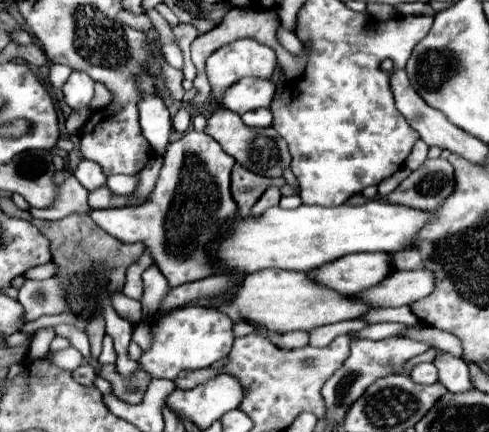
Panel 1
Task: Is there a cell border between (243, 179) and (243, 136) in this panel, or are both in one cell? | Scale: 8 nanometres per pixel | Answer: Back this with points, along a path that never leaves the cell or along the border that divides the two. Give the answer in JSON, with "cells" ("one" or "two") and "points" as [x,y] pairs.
{"cells":"two","points":[[235,162],[238,162],[240,165],[243,165],[243,168],[249,169],[252,173],[257,173],[258,175],[263,175],[271,178],[283,177]]}

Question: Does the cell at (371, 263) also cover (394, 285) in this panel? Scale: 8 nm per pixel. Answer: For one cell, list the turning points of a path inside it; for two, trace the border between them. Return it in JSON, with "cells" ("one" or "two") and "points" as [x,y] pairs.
{"cells":"two","points":[[357,297],[359,294],[366,292],[366,289],[382,284],[382,281],[385,281],[386,277],[393,273],[393,270]]}

